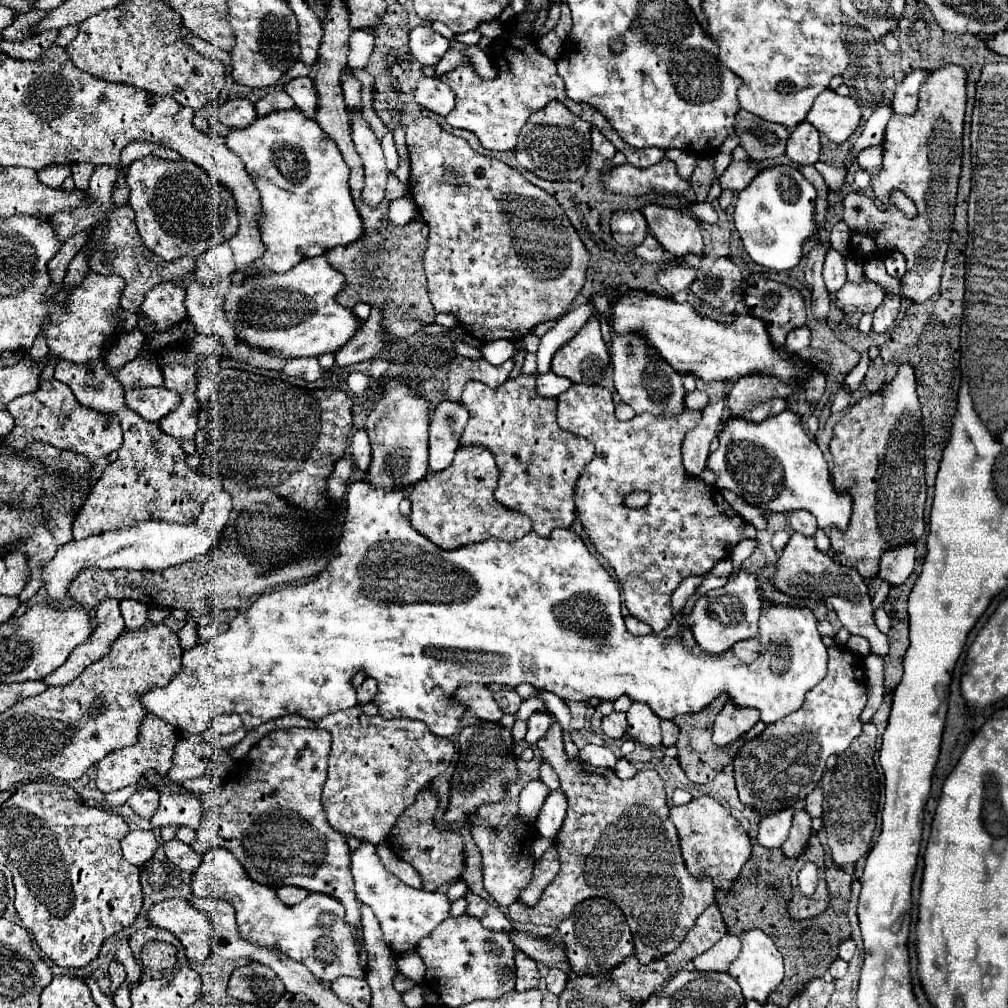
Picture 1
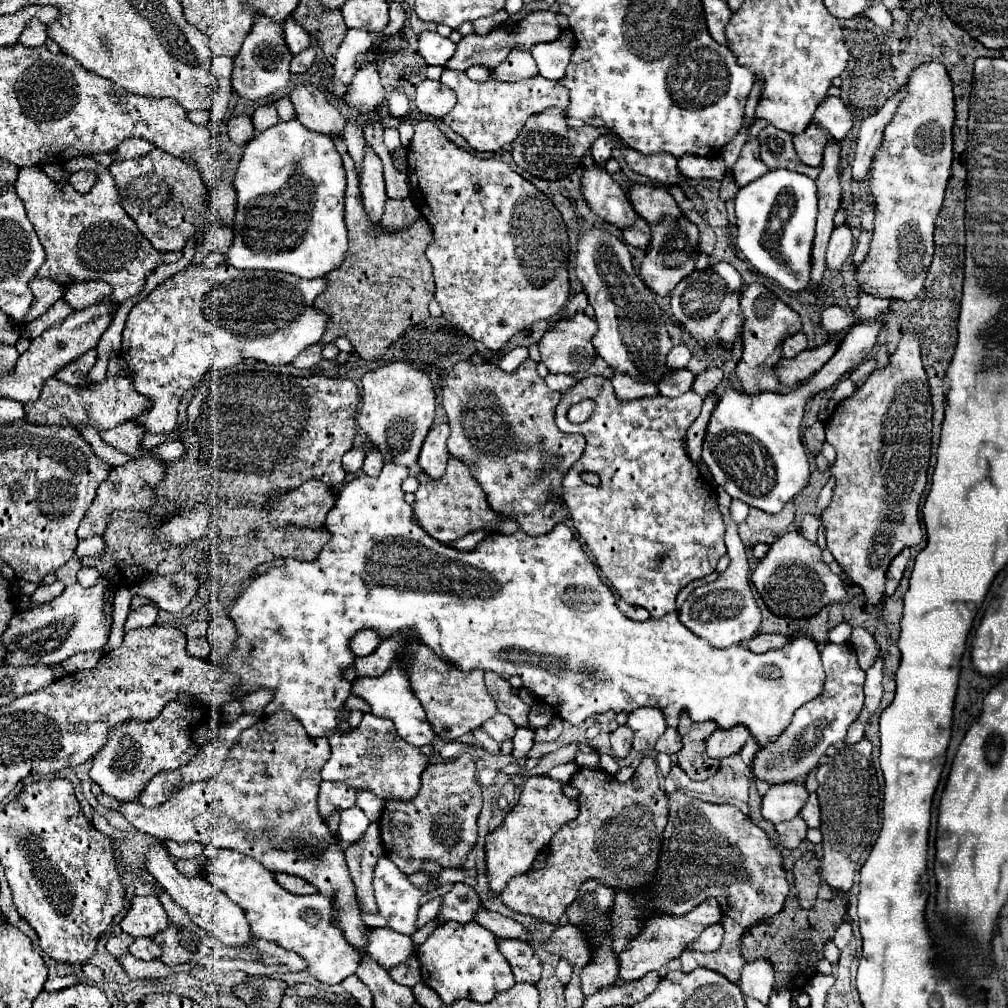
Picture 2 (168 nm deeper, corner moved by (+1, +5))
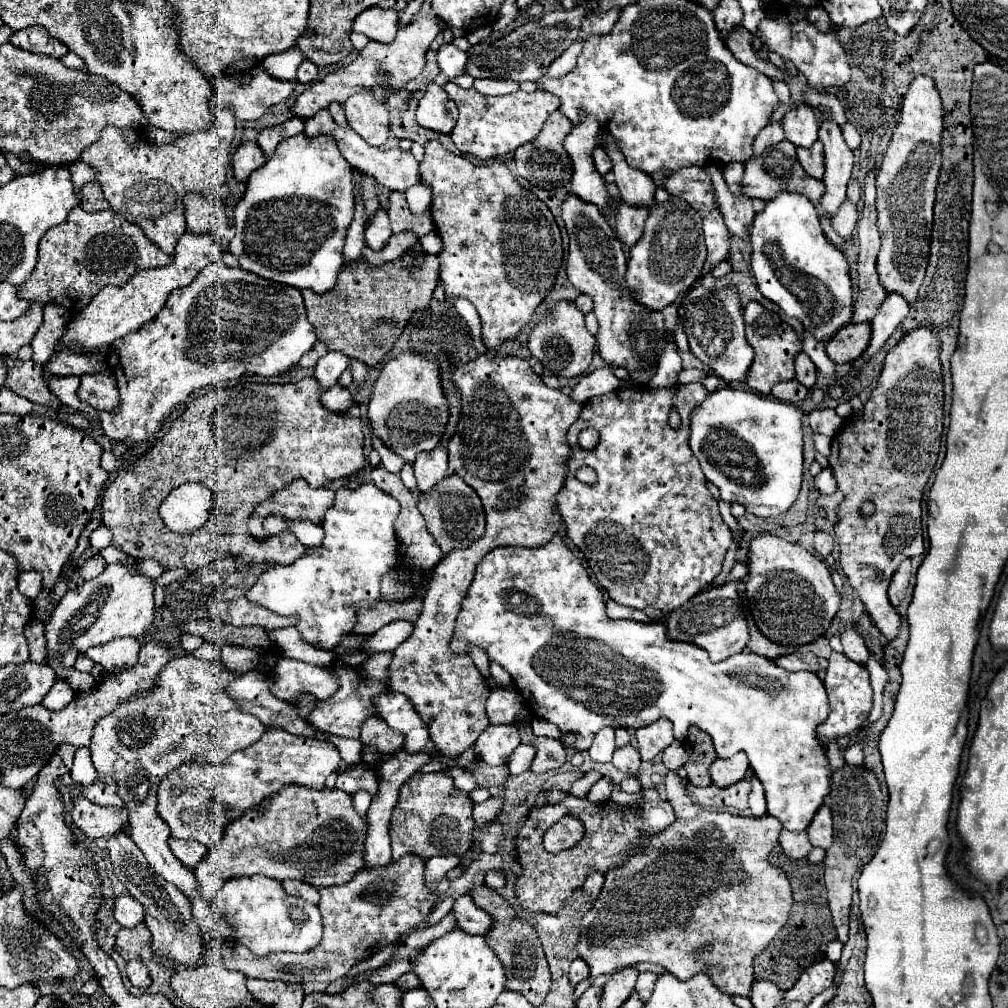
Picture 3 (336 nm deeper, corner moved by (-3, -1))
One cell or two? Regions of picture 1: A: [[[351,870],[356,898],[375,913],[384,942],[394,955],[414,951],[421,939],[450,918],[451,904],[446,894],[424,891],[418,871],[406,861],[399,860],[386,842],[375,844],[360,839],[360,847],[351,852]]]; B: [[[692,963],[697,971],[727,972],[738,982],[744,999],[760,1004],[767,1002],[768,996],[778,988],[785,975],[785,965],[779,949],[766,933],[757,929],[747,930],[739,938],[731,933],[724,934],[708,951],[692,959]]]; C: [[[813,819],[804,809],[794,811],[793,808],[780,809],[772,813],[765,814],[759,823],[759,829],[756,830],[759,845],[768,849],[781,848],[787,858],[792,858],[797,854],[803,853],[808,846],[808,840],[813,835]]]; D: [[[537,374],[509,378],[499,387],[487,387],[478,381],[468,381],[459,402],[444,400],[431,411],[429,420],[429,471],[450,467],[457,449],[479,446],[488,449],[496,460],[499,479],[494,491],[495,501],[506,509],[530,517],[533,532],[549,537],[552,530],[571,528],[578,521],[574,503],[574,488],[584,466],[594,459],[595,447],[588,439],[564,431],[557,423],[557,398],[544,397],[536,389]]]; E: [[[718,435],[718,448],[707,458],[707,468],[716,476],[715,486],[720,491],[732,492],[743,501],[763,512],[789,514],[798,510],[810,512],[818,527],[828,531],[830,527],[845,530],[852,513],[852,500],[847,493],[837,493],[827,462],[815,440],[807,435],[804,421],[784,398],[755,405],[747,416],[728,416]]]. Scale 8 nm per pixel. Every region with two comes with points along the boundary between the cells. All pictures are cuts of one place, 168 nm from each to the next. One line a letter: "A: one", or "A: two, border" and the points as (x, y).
A: two, border (377, 844), (377, 853), (385, 867), (406, 884), (413, 888), (421, 889)
B: two, border (739, 937), (740, 951), (728, 966), (727, 972)
C: two, border (794, 811), (788, 834), (781, 843), (781, 847)
D: two, border (459, 401), (469, 415), (459, 436), (459, 447)
E: two, border (789, 406), (776, 414), (767, 416), (761, 421), (751, 421), (745, 417)

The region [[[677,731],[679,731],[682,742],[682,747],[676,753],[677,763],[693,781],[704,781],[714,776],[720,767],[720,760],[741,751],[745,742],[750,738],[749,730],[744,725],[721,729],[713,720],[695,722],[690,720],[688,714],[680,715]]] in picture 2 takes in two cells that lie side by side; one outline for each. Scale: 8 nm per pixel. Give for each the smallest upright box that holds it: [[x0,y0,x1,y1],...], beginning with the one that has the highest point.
[[677,714,720,781],[707,725,749,759]]

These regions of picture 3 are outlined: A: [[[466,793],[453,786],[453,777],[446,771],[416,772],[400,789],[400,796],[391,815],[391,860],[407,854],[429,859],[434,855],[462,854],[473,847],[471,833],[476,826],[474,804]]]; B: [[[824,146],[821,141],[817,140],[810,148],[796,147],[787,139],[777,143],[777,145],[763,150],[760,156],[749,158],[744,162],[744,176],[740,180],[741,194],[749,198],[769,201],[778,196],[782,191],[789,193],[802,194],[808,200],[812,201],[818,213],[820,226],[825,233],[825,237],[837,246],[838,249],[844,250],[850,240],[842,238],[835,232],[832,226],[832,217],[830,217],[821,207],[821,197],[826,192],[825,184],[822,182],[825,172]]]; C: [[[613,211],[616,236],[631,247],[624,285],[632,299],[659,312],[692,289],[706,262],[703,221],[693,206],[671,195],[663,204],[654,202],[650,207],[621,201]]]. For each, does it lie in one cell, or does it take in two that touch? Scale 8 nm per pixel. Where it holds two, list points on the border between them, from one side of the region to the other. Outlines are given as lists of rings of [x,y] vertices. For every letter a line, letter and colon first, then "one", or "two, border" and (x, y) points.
A: one
B: two, border (796, 147), (795, 153), (800, 166), (809, 175), (821, 180)
C: two, border (650, 207), (644, 221), (643, 231), (631, 247)

